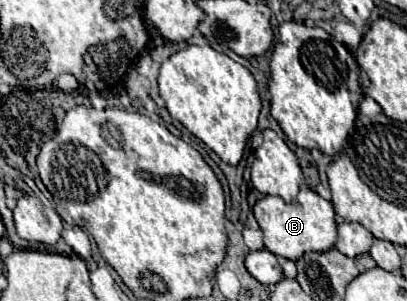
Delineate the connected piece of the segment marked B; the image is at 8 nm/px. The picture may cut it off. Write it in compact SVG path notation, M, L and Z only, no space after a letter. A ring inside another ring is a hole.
M302 187L298 193L298 199L294 203L284 203L280 197L264 197L254 205L254 215L264 231L264 247L278 255L286 257L290 261L296 261L302 257L302 253L308 251L326 251L334 247L336 241L336 213L330 201L322 199L318 193L314 193L308 187Z

